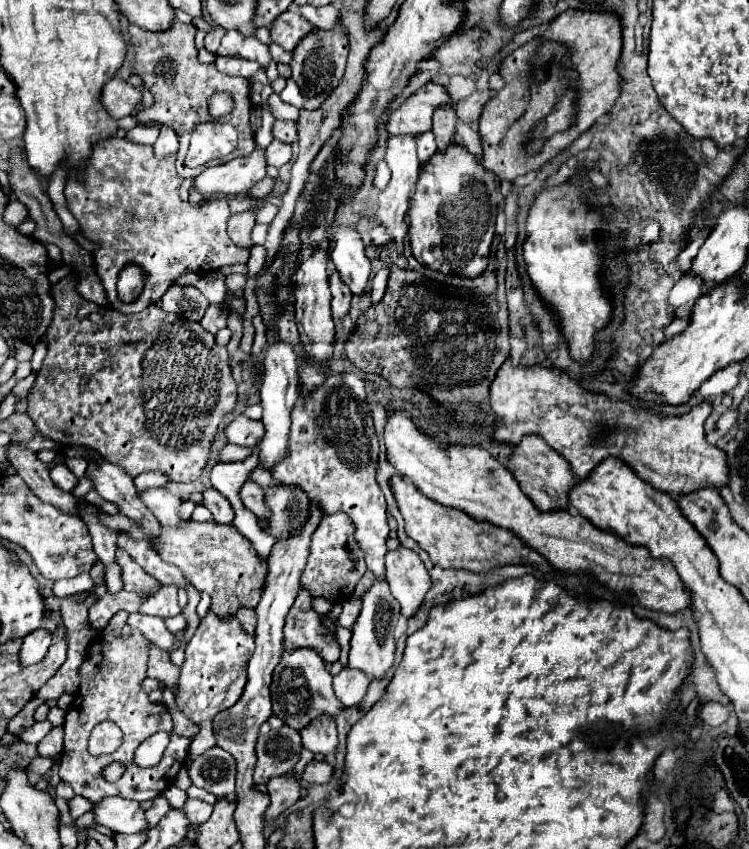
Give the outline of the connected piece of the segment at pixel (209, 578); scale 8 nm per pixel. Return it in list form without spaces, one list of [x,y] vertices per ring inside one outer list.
[[[187,522],[179,528],[161,526],[161,536],[155,550],[165,562],[179,566],[185,578],[199,590],[211,596],[211,610],[219,618],[231,618],[239,608],[255,608],[267,578],[267,562],[259,558],[253,544],[237,532],[233,524]]]

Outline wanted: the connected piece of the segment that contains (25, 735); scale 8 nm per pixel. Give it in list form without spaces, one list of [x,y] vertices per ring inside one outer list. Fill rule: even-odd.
[[[45,720],[45,722],[35,722],[31,728],[23,730],[21,734],[17,734],[17,738],[21,738],[23,742],[37,744],[49,730],[51,730],[51,722],[49,722],[49,720]]]

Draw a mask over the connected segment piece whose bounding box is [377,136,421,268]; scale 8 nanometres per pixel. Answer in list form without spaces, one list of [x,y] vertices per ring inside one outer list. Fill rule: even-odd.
[[[391,136],[387,142],[387,154],[385,154],[385,162],[391,170],[391,182],[385,190],[379,192],[379,210],[377,210],[377,218],[381,224],[387,226],[387,232],[391,234],[391,240],[383,246],[383,254],[381,258],[385,260],[385,264],[397,264],[399,268],[405,268],[405,256],[403,256],[403,236],[407,234],[407,224],[405,224],[405,212],[409,208],[409,196],[411,190],[415,188],[415,182],[421,174],[421,164],[417,158],[417,138],[415,136]]]

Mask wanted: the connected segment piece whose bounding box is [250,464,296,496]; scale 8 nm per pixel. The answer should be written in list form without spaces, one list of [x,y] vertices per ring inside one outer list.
[[[257,465],[257,467],[251,473],[250,479],[253,480],[255,483],[259,484],[266,493],[269,490],[273,490],[274,487],[283,486],[283,487],[292,487],[296,485],[287,485],[277,479],[274,479],[271,476],[271,473],[268,470],[265,470],[263,467]]]

